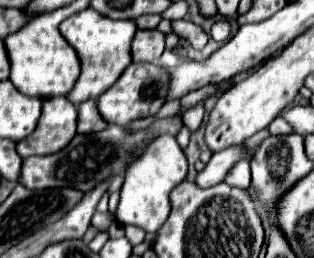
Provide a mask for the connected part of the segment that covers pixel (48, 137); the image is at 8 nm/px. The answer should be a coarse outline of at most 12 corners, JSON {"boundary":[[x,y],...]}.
{"boundary":[[64,98],[42,104],[38,128],[16,144],[18,154],[60,152],[78,126]]}

